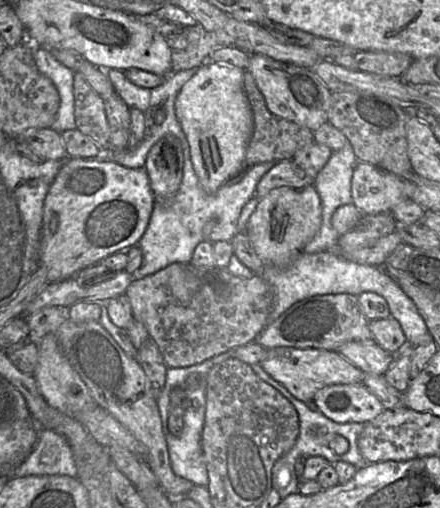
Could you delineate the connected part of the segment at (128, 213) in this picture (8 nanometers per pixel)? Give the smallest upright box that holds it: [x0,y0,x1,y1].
[38,157,155,283]

